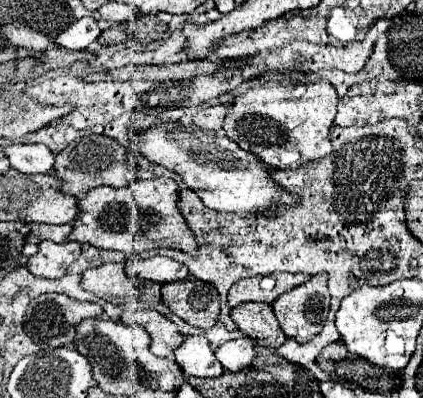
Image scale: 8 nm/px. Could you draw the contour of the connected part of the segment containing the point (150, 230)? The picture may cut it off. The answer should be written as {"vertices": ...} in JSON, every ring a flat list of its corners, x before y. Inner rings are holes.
{"vertices":[[171,178,139,180,125,188,97,186,79,200,81,214,73,222,69,240,77,240,81,244,87,242,105,250,121,250,125,254,139,254,163,246,197,254,197,238,193,238,185,216,177,210,177,200,177,184]]}

